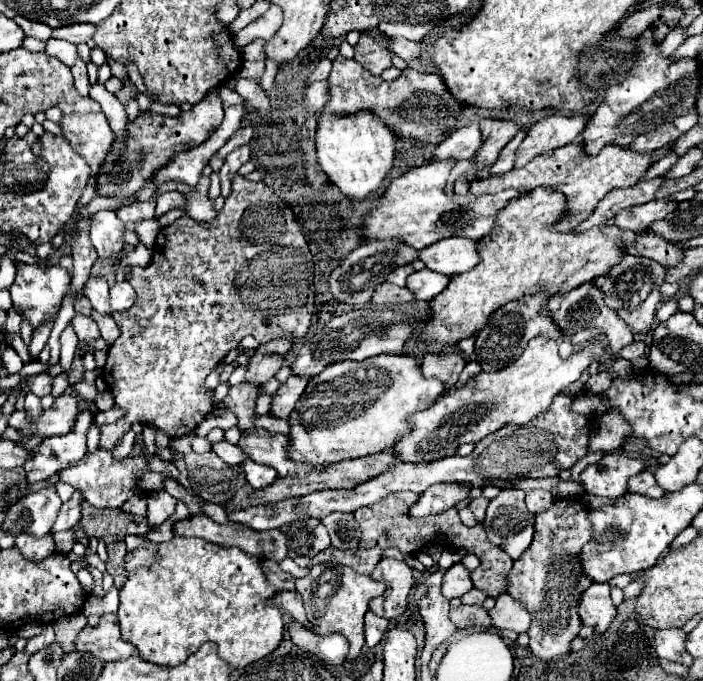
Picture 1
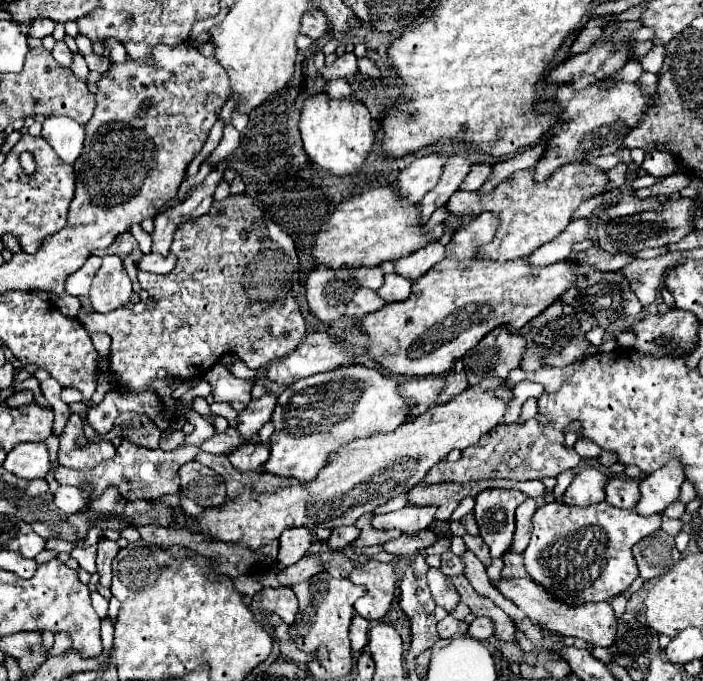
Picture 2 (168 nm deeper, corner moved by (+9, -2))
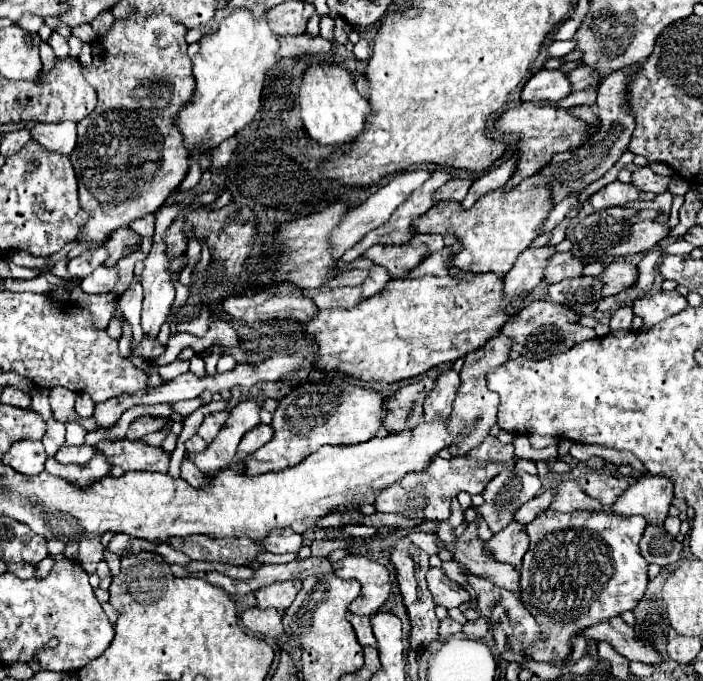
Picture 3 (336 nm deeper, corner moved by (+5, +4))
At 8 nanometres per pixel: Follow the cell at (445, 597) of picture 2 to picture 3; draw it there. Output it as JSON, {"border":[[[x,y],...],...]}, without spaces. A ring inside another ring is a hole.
{"border":[[[429,568],[427,584],[429,584],[429,590],[433,594],[435,604],[437,606],[445,606],[447,610],[449,608],[457,608],[457,606],[461,606],[461,604],[471,600],[469,592],[461,584],[453,582],[453,580],[449,580],[445,576],[443,568]]]}

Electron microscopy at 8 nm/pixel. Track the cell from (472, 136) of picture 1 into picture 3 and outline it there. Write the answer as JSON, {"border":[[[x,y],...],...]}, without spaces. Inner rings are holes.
{"border":[[[407,170],[407,172],[399,172],[399,174],[395,174],[395,178],[393,178],[387,186],[379,188],[379,190],[377,190],[375,194],[371,194],[361,206],[357,206],[355,210],[351,210],[349,216],[345,216],[345,220],[339,224],[337,232],[333,232],[333,236],[331,236],[331,244],[333,244],[333,250],[337,252],[337,258],[339,258],[347,248],[351,248],[353,244],[357,244],[367,232],[379,228],[381,224],[385,224],[385,222],[389,220],[389,216],[393,214],[393,210],[395,210],[399,204],[403,204],[403,202],[411,196],[411,192],[413,192],[415,188],[423,186],[429,176],[431,176],[429,170]]]}

